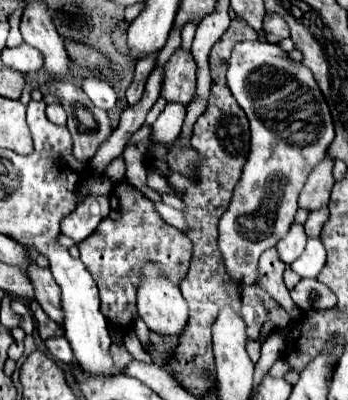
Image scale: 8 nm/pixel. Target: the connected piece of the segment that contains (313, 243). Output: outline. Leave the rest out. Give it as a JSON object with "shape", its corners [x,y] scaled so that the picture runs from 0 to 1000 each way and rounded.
{"shape":[[[888,593],[876,628],[836,658],[836,673],[871,698],[905,698],[934,663],[934,623],[917,593]]]}

